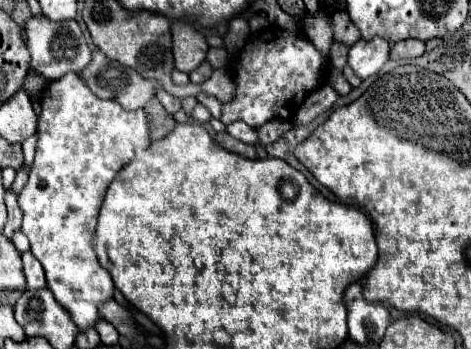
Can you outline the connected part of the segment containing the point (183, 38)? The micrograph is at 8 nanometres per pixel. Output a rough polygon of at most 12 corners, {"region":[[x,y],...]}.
{"region":[[182,20],[172,22],[174,66],[188,74],[206,60],[208,44]]}

